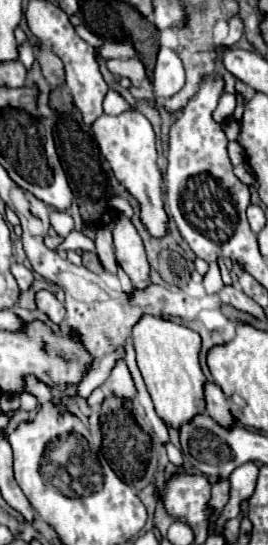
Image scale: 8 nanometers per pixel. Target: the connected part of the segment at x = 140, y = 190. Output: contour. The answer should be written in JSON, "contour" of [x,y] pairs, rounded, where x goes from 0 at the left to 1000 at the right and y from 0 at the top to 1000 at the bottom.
{"contour":[[[474,204],[451,211],[377,211],[347,229],[354,259],[384,281],[384,288],[414,299],[422,321],[437,332],[519,369],[526,376],[526,409],[563,428],[563,435],[601,439],[638,428],[631,391],[616,383],[616,347],[608,347],[608,317],[586,306],[586,255],[578,240],[541,211],[519,204]]]}

